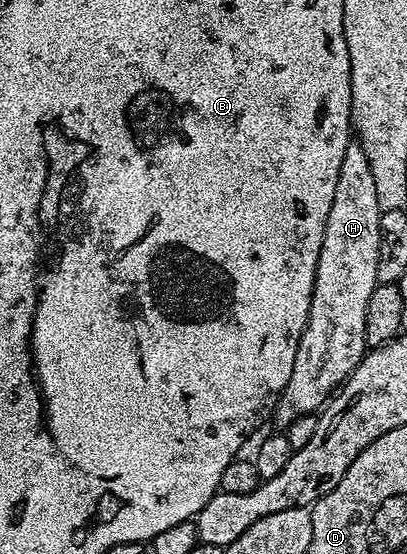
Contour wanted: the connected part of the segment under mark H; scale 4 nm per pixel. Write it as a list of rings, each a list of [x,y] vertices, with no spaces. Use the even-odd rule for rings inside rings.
[[[353,141],[345,149],[345,158],[341,161],[341,173],[337,177],[337,189],[333,193],[333,209],[329,209],[329,221],[325,221],[325,237],[321,241],[321,257],[317,261],[317,273],[315,274],[315,284],[313,285],[313,297],[309,305],[309,317],[305,329],[301,333],[301,341],[297,345],[297,357],[293,361],[293,373],[289,373],[289,385],[285,385],[282,395],[277,400],[277,406],[273,416],[274,422],[279,422],[283,429],[287,429],[295,419],[302,415],[314,415],[338,392],[339,388],[346,383],[347,378],[357,369],[357,365],[367,354],[369,346],[366,341],[366,310],[369,307],[369,299],[373,295],[376,284],[379,283],[377,277],[377,257],[379,256],[379,246],[381,245],[381,229],[379,228],[379,216],[381,208],[377,201],[377,184],[373,182],[373,169],[369,169],[369,157],[365,157],[365,149],[357,141]]]

